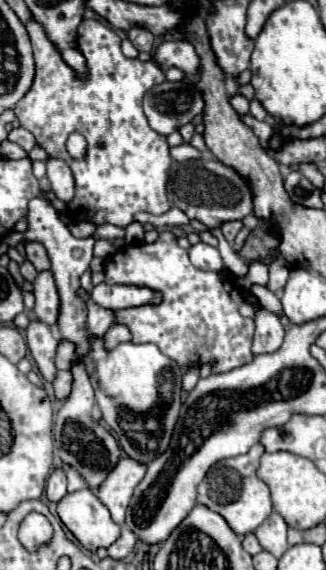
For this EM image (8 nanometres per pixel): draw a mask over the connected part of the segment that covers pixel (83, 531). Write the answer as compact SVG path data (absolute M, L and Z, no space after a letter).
M89 489L67 493L57 503L57 513L77 541L89 551L113 545L121 535L121 529L113 523L109 509Z

